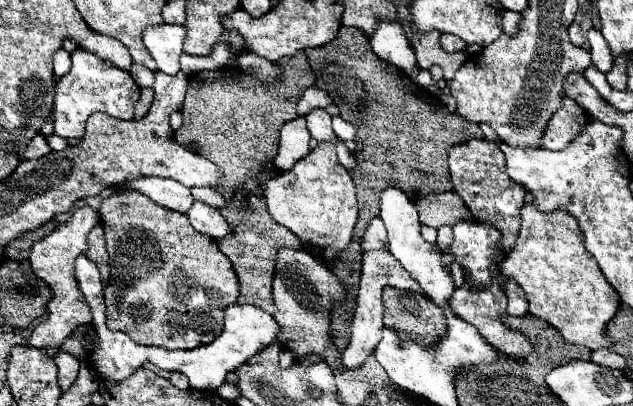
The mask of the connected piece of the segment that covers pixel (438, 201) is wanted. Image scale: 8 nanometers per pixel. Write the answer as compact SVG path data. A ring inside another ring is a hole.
M439 193L439 195L427 195L415 203L419 211L419 221L429 227L443 227L443 225L455 225L457 221L473 219L471 211L463 203L463 199L455 193Z

